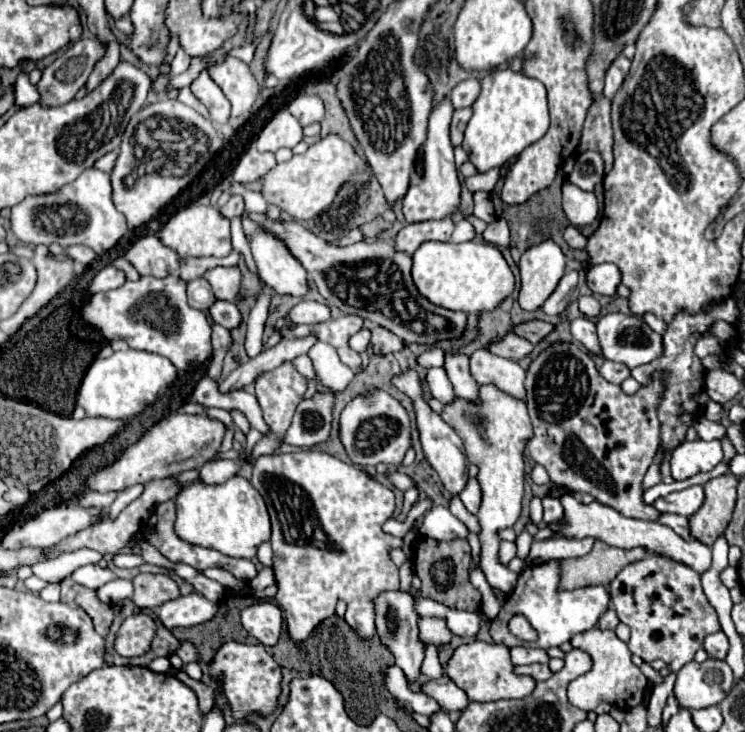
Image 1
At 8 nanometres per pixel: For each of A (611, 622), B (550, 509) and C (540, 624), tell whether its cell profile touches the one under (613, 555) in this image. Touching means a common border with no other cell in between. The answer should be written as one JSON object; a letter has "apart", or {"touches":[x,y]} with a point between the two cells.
{"A":"apart","B":"apart","C":{"touches":[576,587]}}

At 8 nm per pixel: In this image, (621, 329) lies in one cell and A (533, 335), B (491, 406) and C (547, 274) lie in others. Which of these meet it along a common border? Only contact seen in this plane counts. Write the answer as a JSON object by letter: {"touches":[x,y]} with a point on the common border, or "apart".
{"A":"apart","B":"apart","C":"apart"}

